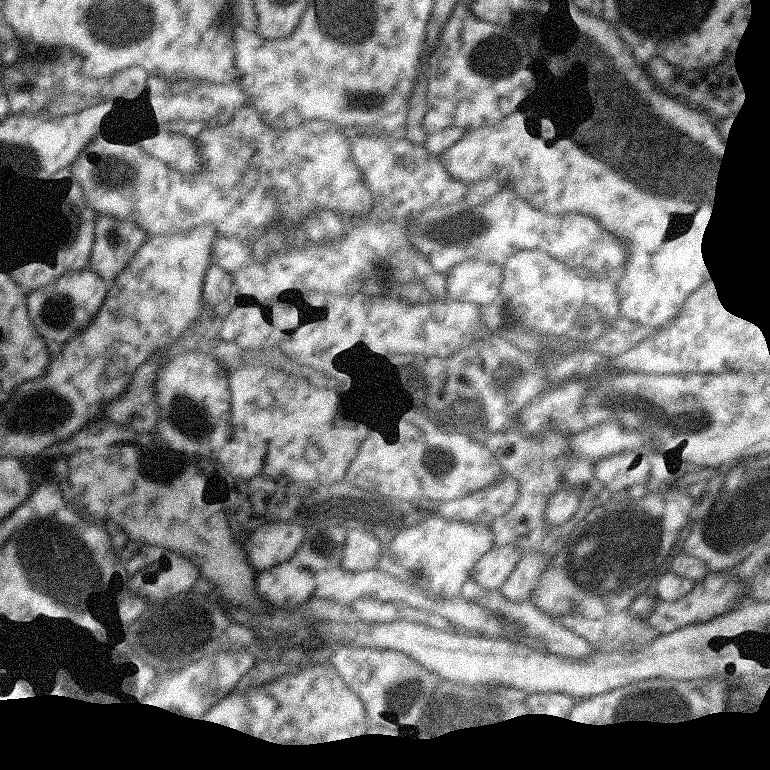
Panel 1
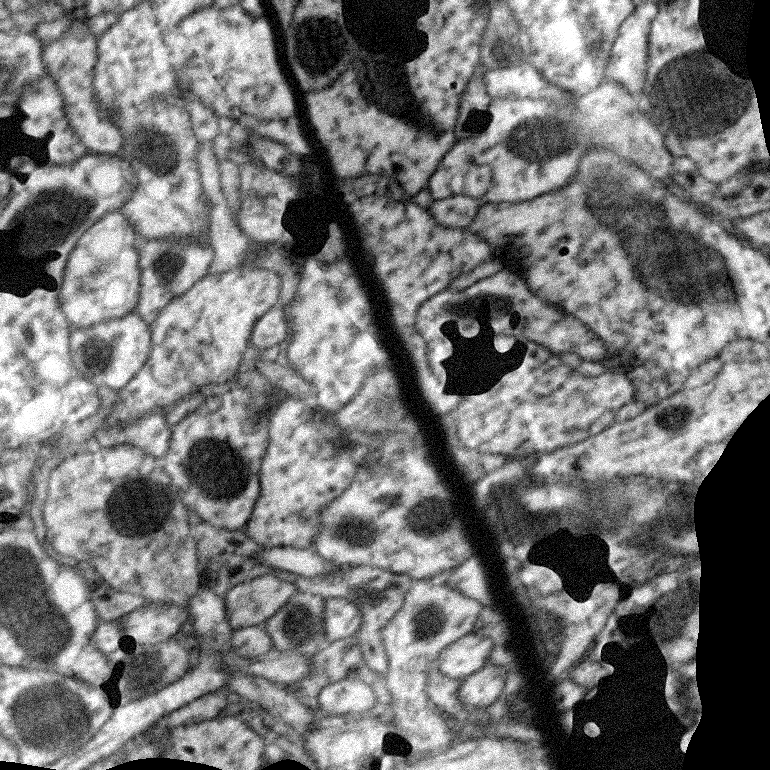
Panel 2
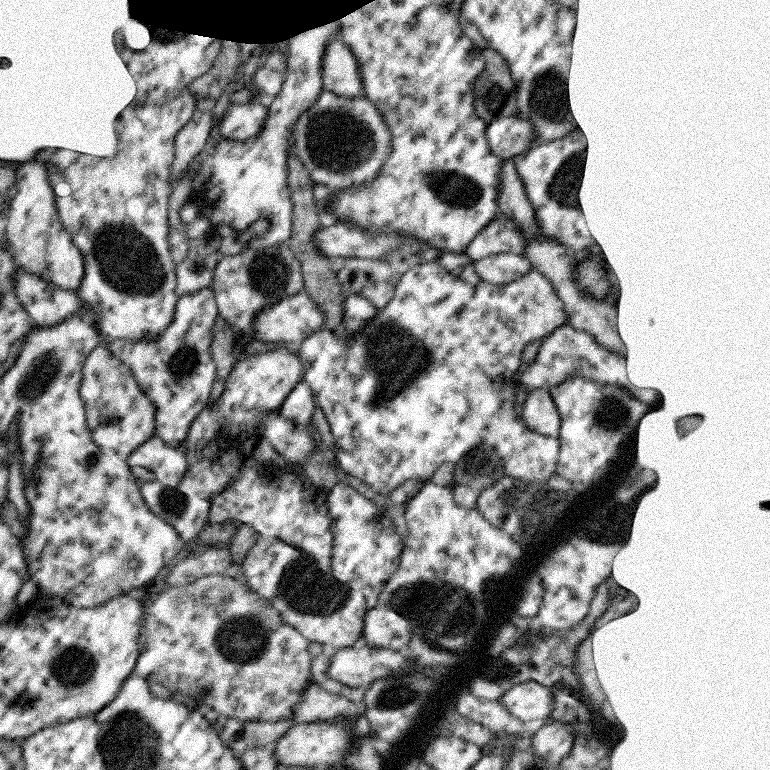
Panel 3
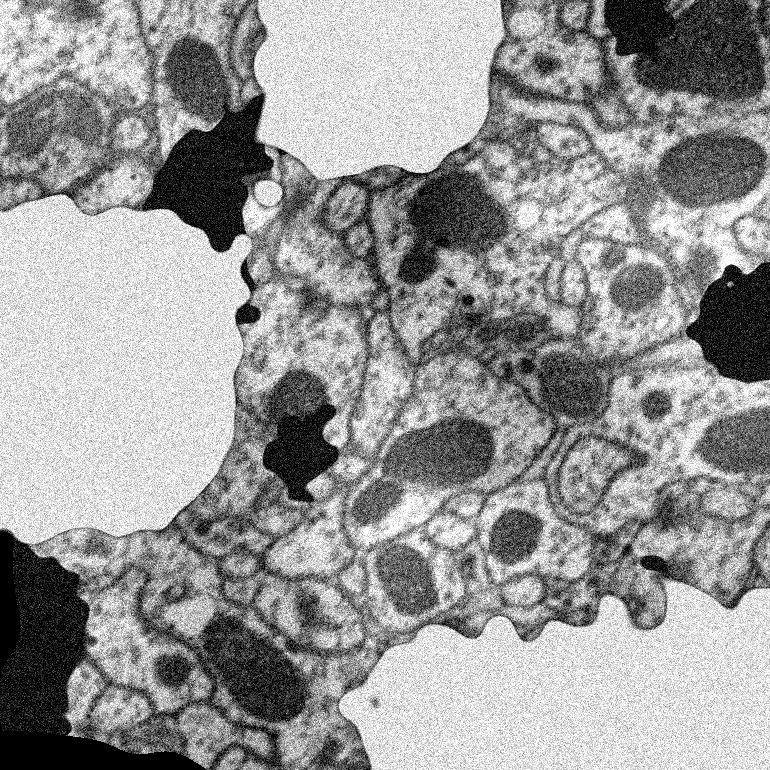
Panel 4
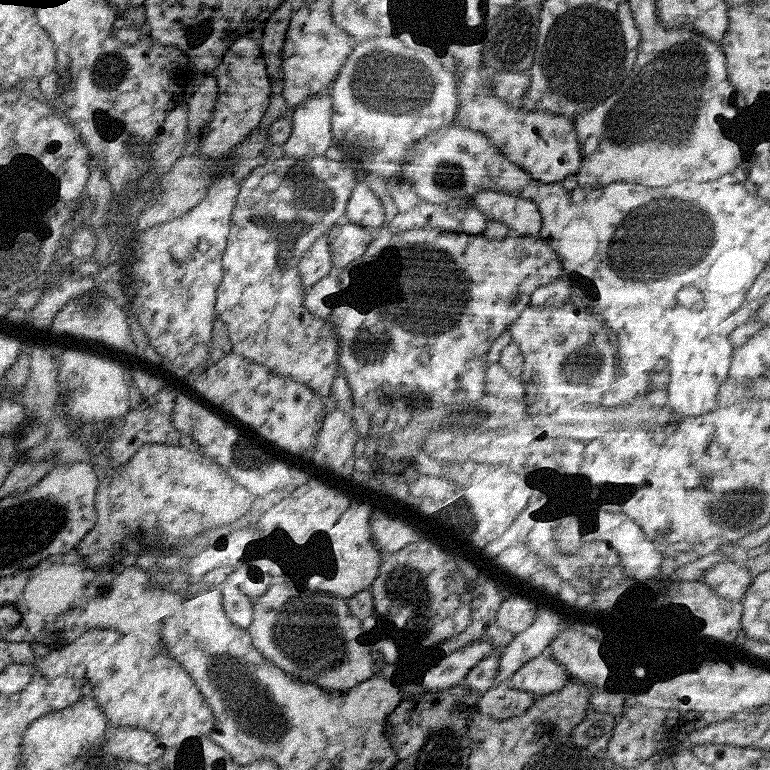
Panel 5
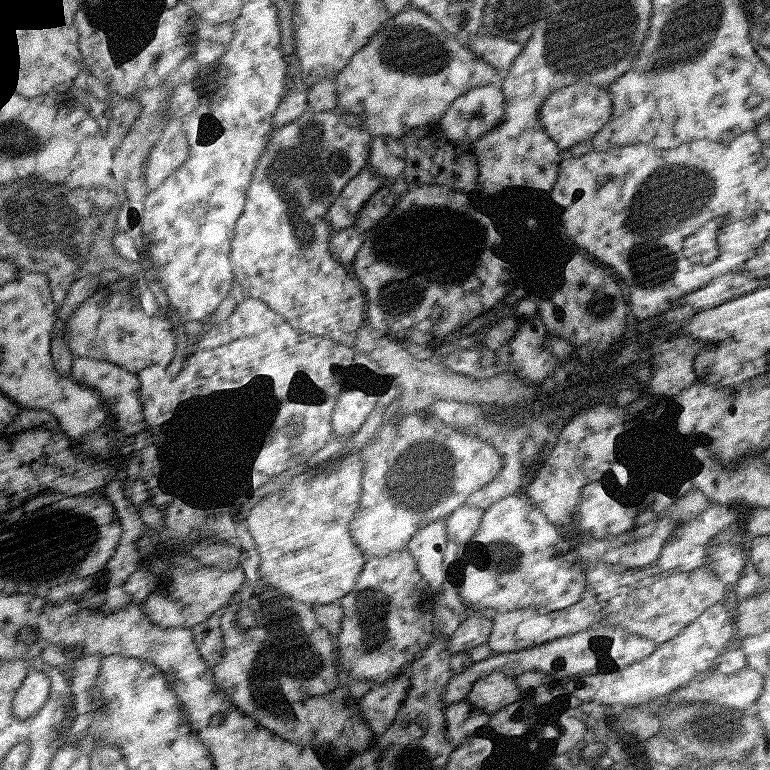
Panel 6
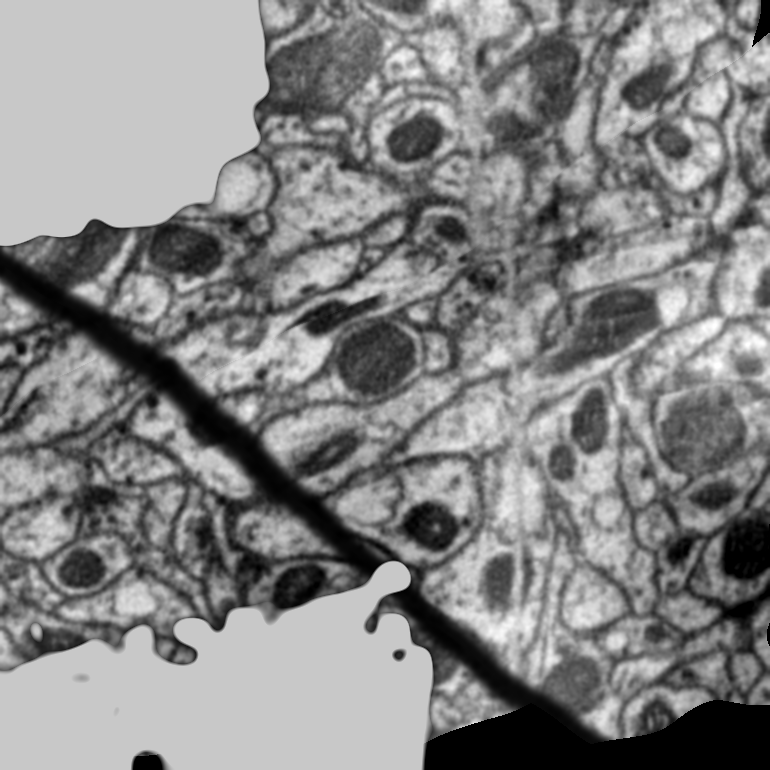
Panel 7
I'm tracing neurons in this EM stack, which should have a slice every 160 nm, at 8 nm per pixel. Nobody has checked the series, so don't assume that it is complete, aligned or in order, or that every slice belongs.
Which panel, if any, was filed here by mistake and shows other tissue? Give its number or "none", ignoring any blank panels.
7

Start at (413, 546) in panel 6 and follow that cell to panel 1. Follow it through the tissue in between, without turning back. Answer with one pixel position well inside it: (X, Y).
(363, 552)

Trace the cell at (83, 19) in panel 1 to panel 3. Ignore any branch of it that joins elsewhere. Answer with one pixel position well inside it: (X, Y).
(236, 184)

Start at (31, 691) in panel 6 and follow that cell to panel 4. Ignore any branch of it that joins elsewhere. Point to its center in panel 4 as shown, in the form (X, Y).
(108, 624)

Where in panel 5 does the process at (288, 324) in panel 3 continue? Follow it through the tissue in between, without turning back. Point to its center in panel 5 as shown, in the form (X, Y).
(348, 242)

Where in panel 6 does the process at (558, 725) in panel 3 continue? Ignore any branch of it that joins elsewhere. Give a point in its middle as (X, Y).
(494, 692)

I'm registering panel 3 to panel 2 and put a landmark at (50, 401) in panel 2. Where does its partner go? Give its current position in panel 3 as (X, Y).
(129, 552)

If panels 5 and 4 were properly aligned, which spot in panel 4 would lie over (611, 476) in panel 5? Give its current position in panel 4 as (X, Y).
(629, 410)

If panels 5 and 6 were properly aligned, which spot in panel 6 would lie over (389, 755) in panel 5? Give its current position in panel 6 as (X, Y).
(356, 758)

